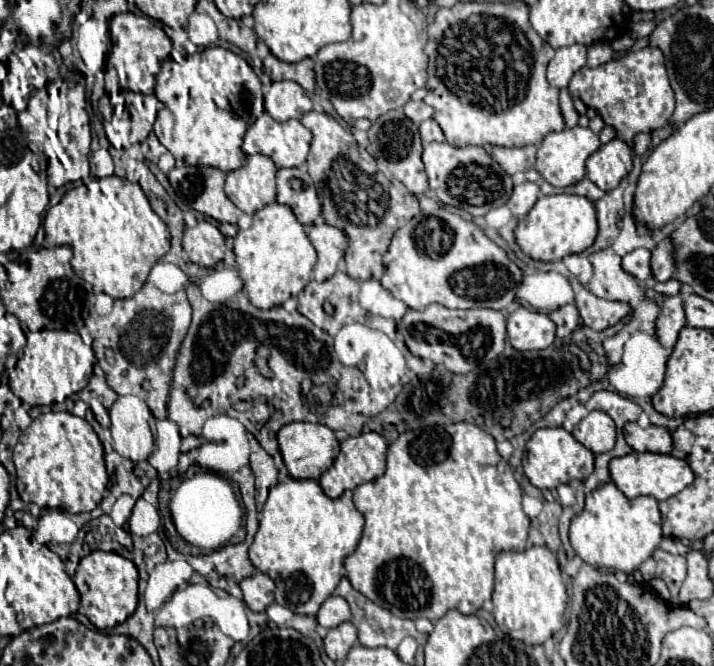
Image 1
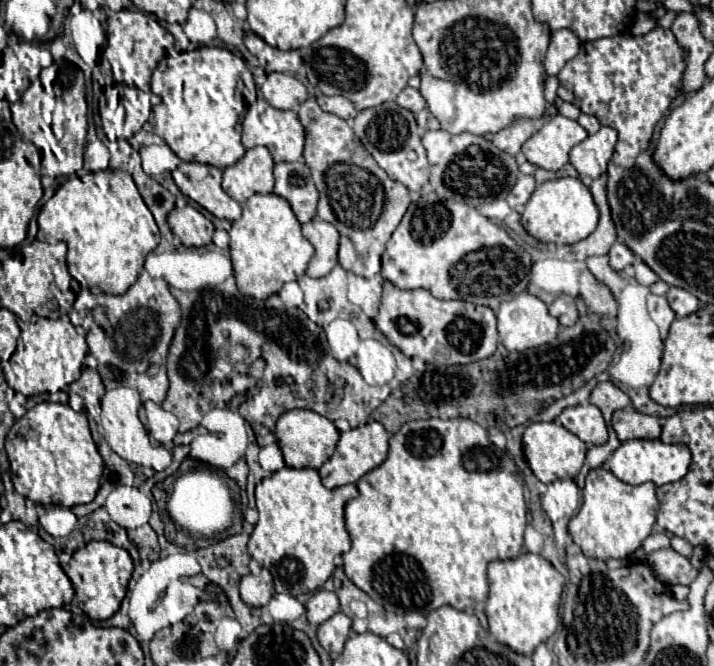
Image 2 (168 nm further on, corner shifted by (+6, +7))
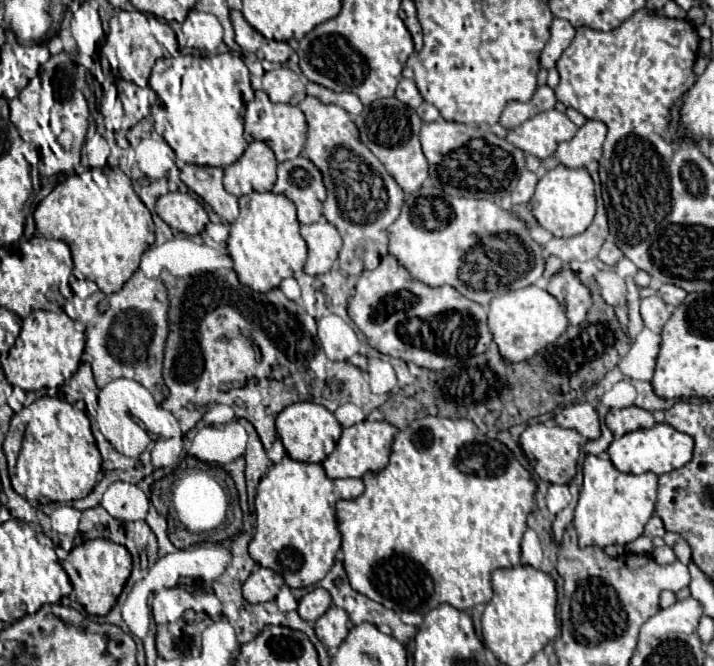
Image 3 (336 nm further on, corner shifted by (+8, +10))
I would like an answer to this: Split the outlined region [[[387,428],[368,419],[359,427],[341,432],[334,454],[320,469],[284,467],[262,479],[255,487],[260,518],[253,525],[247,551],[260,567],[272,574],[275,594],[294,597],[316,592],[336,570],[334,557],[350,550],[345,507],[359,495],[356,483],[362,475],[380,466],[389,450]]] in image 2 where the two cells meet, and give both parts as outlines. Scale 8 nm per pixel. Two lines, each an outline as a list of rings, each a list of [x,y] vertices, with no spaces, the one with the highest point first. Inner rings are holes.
[[[368,419],[359,427],[341,432],[334,454],[328,461],[325,461],[320,469],[317,469],[322,485],[326,489],[335,489],[341,485],[356,484],[362,475],[384,462],[389,450],[389,437],[391,434],[387,432],[387,428],[375,419]]]
[[[284,467],[255,487],[260,518],[253,525],[247,551],[260,567],[272,574],[275,594],[294,597],[316,592],[336,570],[334,557],[350,550],[345,507],[359,495],[355,484],[326,489],[317,469]]]

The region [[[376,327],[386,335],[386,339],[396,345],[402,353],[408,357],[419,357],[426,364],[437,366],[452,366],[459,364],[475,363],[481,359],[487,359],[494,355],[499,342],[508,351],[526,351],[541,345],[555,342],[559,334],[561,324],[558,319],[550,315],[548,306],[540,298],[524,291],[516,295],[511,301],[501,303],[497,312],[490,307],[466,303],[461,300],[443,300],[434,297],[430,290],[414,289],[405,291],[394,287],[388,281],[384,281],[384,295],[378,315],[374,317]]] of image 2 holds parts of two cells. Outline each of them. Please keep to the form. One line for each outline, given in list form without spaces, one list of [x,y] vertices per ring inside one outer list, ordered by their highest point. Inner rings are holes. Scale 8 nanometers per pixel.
[[[384,281],[384,295],[374,323],[404,355],[419,357],[426,364],[452,366],[475,363],[494,355],[499,344],[496,314],[490,307],[438,299],[426,289],[405,291]]]
[[[527,291],[516,295],[511,301],[501,303],[497,309],[496,318],[499,342],[502,342],[506,350],[514,352],[526,351],[555,342],[561,327],[558,319],[550,315],[548,306]]]

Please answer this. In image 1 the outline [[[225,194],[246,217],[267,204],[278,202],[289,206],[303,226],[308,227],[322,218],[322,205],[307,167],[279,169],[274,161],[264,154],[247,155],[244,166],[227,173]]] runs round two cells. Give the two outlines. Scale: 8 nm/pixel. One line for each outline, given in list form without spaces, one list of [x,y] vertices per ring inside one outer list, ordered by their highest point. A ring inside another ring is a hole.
[[[247,155],[244,166],[227,173],[225,194],[249,217],[267,204],[277,202],[278,170],[269,156]]]
[[[306,166],[278,170],[277,202],[289,206],[303,226],[322,218],[322,205]]]

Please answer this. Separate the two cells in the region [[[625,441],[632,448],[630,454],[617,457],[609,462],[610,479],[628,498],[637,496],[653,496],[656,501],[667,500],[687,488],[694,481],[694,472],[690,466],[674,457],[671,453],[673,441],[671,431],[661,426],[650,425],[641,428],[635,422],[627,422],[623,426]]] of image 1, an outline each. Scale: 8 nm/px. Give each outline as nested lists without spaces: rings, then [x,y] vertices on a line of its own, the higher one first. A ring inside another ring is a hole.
[[[627,422],[623,426],[625,441],[633,451],[671,454],[673,441],[671,431],[661,426],[650,425],[641,428],[635,422]]]
[[[632,451],[626,456],[617,457],[609,462],[610,479],[628,498],[653,496],[656,501],[667,500],[687,488],[694,481],[694,472],[690,466],[671,454]]]

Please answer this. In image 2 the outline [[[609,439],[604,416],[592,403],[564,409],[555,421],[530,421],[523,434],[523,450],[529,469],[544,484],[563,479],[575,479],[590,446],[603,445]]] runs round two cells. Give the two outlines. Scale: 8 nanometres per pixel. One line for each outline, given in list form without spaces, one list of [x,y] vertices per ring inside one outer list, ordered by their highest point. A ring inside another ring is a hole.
[[[592,403],[568,407],[560,413],[557,420],[588,447],[603,445],[609,439],[606,420]]]
[[[559,420],[528,422],[521,441],[523,441],[523,453],[529,469],[544,484],[563,479],[575,479],[582,469],[589,448],[574,433],[565,429]]]

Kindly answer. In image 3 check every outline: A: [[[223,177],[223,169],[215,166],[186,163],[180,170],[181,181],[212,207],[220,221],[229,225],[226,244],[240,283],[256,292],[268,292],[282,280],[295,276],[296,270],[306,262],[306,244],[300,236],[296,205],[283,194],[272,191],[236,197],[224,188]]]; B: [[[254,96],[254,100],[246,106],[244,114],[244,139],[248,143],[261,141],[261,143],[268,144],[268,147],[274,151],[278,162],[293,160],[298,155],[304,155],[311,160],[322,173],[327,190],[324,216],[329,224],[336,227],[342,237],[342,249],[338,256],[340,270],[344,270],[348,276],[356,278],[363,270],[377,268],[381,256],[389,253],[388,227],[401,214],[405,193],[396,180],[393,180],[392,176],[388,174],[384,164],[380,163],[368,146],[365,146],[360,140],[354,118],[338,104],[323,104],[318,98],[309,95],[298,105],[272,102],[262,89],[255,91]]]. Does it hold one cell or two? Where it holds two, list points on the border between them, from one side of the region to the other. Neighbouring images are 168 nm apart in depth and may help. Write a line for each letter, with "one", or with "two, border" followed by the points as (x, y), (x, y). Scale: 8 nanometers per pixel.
A: two, border (239, 197), (237, 200), (238, 215), (231, 225)
B: two, border (298, 105), (306, 121), (306, 139), (301, 154)

